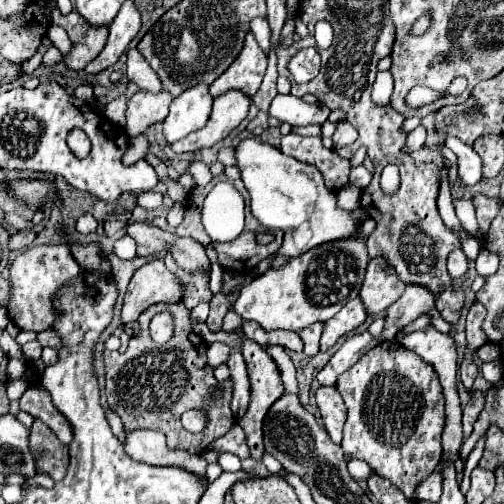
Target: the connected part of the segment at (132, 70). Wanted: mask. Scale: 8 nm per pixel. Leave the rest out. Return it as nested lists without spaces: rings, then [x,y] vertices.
[[[130,49],[128,51],[128,61],[126,61],[126,75],[132,83],[136,83],[140,89],[148,89],[148,91],[156,91],[162,89],[162,83],[158,79],[158,75],[152,71],[152,67],[148,65],[148,61],[140,55],[138,49]]]

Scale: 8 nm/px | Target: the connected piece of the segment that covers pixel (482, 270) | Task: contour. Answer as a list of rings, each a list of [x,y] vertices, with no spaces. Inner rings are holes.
[[[482,245],[480,255],[478,255],[478,259],[476,259],[476,271],[478,271],[478,275],[484,275],[484,277],[494,275],[494,273],[498,271],[498,255],[490,253],[490,251]]]

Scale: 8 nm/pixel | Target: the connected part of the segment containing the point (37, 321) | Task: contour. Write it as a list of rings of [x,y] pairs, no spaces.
[[[60,241],[52,245],[38,245],[14,259],[10,265],[10,283],[12,283],[12,299],[8,303],[10,319],[24,331],[46,331],[52,329],[54,319],[58,317],[52,313],[52,295],[72,277],[80,273],[80,265],[72,257],[70,243]]]

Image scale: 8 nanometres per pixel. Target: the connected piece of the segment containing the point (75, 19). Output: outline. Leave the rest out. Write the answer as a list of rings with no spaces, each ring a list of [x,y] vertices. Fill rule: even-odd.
[[[52,9],[50,23],[64,27],[72,41],[72,49],[64,57],[66,67],[72,71],[84,69],[92,59],[98,57],[100,49],[104,49],[104,45],[106,45],[108,27],[94,29],[76,11],[72,11],[68,15],[60,15],[58,9]]]

